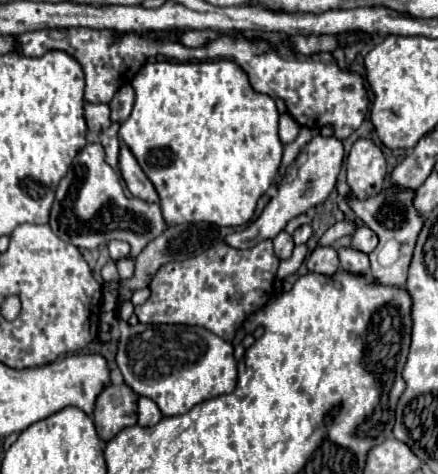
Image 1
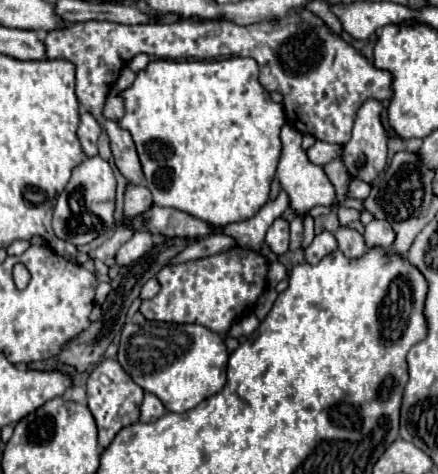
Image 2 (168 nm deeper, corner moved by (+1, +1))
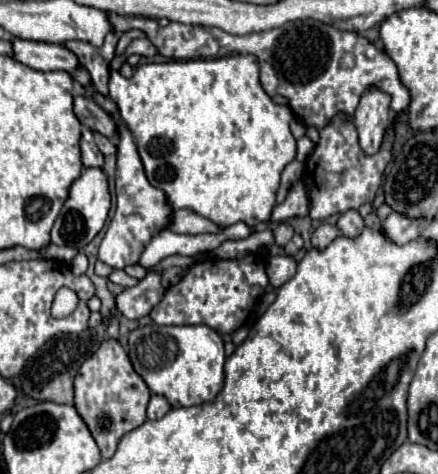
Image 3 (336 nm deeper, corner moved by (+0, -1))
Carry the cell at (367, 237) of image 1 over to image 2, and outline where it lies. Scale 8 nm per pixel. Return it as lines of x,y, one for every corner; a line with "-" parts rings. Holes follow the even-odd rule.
372,220
366,226
364,238
366,238
366,246
368,248
372,248
372,246
390,248
394,244
394,230
386,220

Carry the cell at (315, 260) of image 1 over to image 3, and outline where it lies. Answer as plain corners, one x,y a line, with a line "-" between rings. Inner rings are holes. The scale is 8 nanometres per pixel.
321,224
321,226
313,232
311,242
313,242
313,248
325,250
325,248
327,248
335,238
339,238
339,236
341,236
341,232
339,232
337,226
333,226
333,224

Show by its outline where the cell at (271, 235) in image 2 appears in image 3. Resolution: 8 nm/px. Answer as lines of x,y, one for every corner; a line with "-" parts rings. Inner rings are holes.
287,222
277,224
277,226
273,228
273,236
275,236
275,244
277,244
277,246
285,246
285,244
291,240
291,236
293,236
291,224
287,224

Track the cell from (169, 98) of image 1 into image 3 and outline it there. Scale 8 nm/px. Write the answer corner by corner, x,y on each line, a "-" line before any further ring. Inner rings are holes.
235,54
217,60
153,62
137,66
131,78
111,72
109,96
117,104
125,126
135,136
135,144
151,186
161,188
173,210
189,208
217,226
227,228
237,222
255,226
269,220
279,176
295,158
295,138
289,130
293,112
275,104
259,84
259,64
251,54

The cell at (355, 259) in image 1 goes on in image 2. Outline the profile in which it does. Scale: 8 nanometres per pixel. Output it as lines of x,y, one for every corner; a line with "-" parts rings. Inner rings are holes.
340,226
334,232
336,240
338,240
338,248
348,256
348,258
358,258
366,252
366,244
364,244
364,236
348,226

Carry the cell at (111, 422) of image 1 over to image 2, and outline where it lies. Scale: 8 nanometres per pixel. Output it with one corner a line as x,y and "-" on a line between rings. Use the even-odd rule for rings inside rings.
104,358
88,374
86,394
88,394
88,408
98,426
98,444
102,448
106,448
122,428
138,422
140,418
140,404
144,398
144,390
122,370
118,360
114,358

